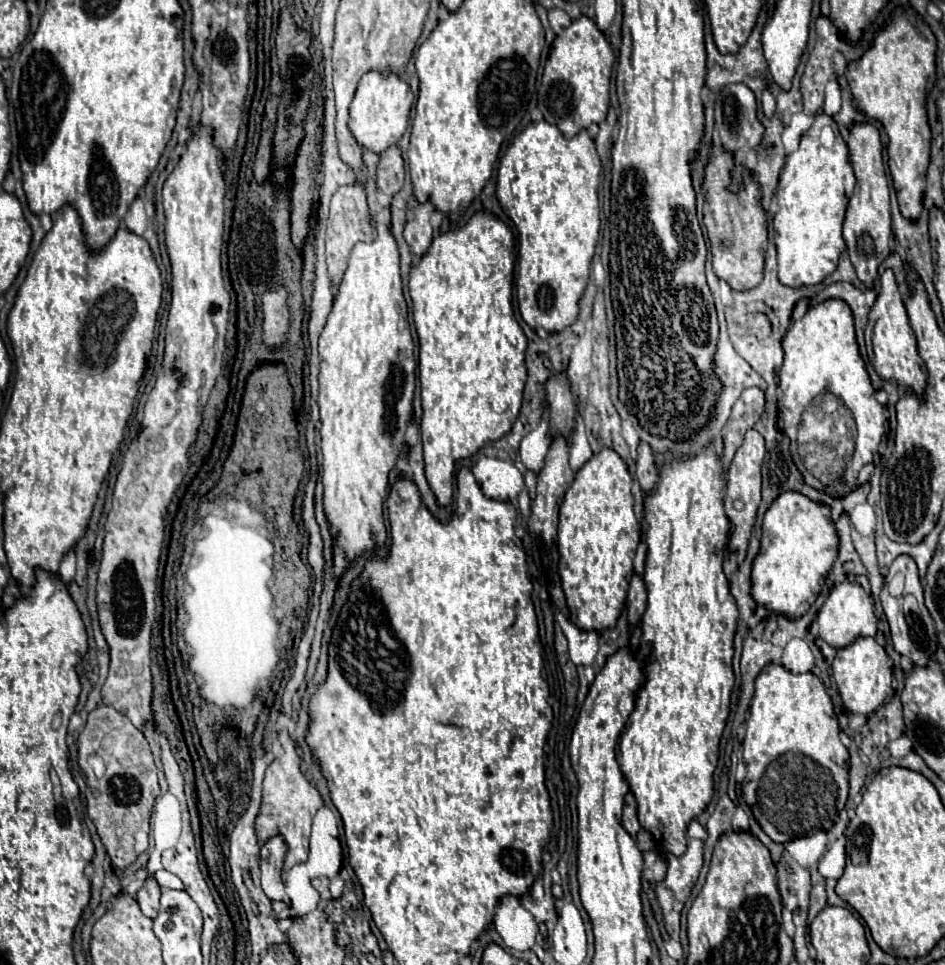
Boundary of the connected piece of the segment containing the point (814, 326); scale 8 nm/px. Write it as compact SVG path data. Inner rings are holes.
M826 299L824 303L810 307L802 319L792 321L792 325L788 327L788 331L782 339L782 349L784 349L784 365L780 371L780 389L784 393L782 431L790 437L792 457L802 461L800 453L798 453L798 439L796 439L802 411L816 395L820 395L824 391L834 393L836 397L840 397L846 403L846 407L852 411L852 415L856 419L858 435L856 435L856 443L854 443L854 455L846 465L846 483L852 489L856 489L856 475L862 465L866 465L874 459L880 439L884 435L886 419L884 419L882 405L874 399L876 391L870 383L864 359L858 353L852 309L842 299Z

